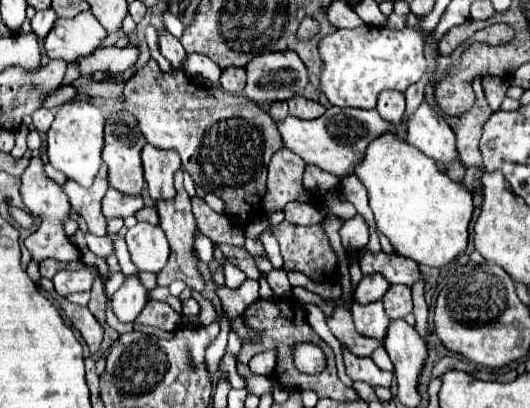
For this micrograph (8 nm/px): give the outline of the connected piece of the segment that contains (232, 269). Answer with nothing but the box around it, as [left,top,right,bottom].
[224,259,246,288]

